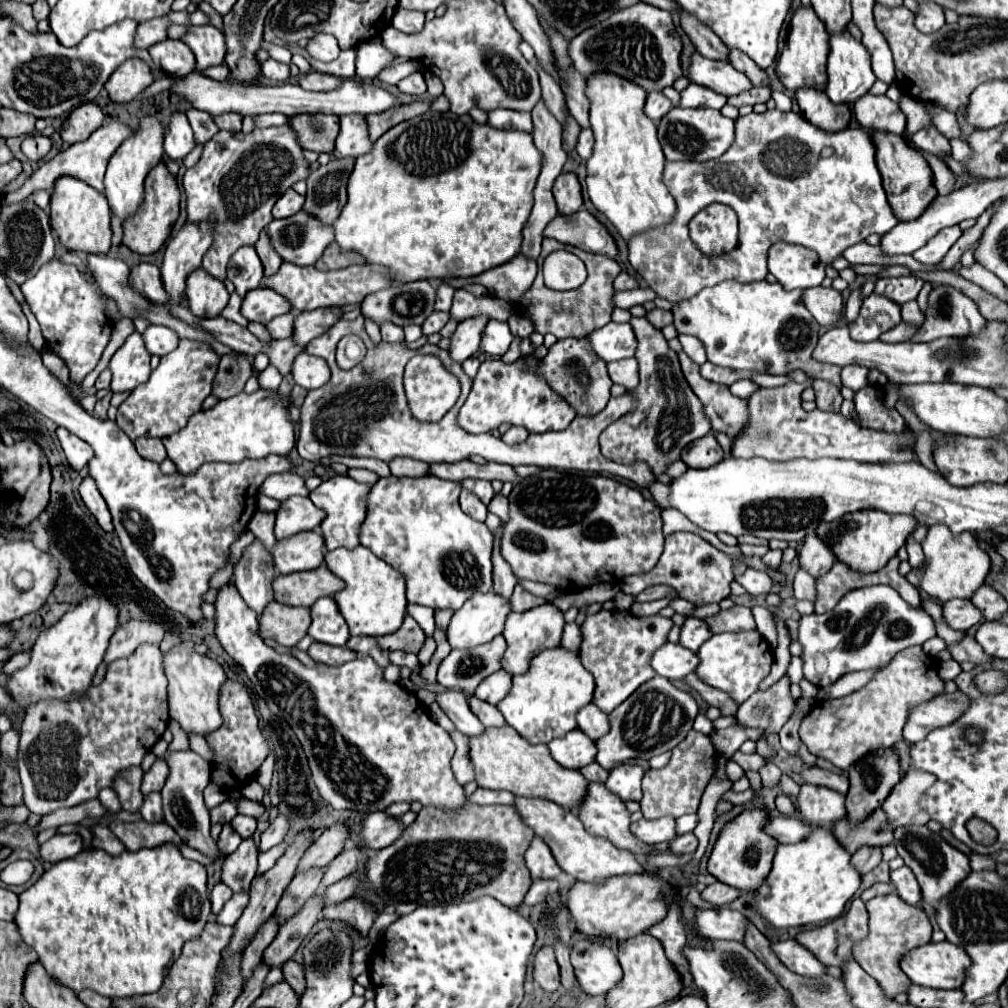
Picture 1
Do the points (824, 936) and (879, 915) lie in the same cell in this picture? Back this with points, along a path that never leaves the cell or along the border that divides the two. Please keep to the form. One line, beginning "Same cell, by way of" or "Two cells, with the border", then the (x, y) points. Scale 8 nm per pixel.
Two cells, with the border (855, 960), (853, 954), (853, 948), (855, 947), (855, 944), (861, 943), (869, 935), (869, 913), (866, 909), (865, 902)

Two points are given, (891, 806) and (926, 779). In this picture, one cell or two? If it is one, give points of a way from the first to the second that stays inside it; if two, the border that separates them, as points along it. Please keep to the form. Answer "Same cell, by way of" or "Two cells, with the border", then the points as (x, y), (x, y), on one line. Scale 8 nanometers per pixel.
Same cell, by way of (908, 792)

